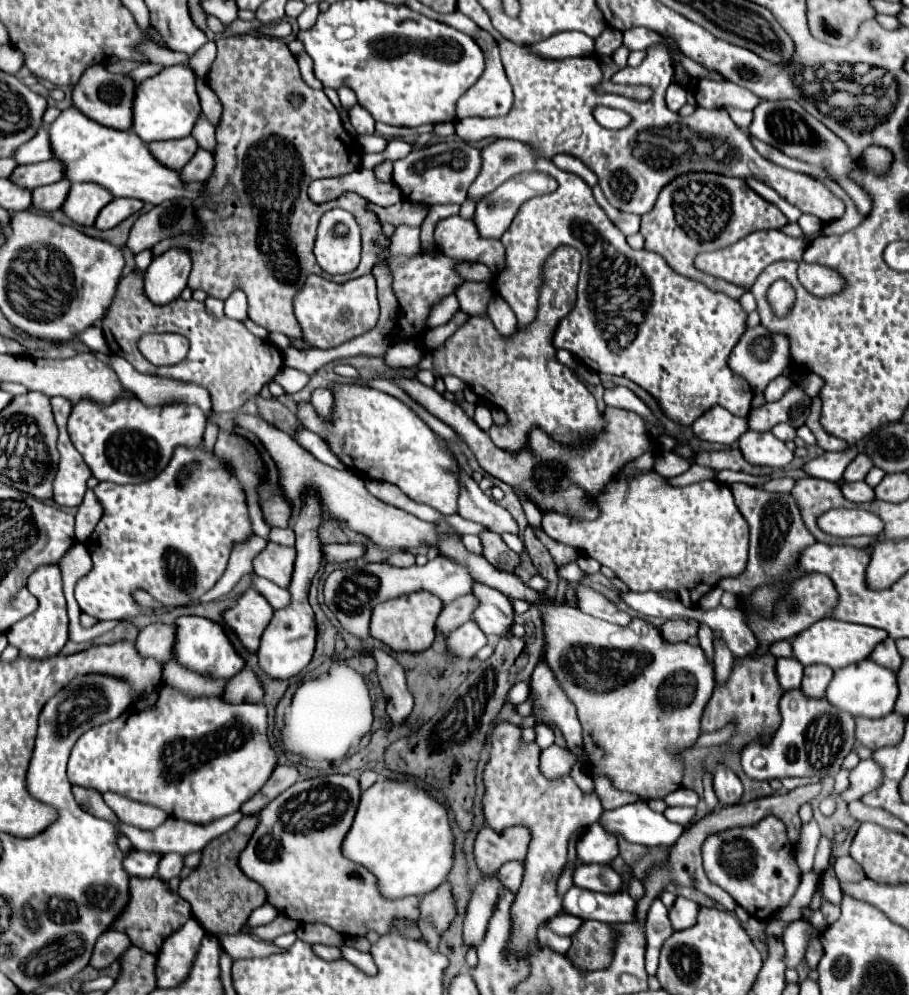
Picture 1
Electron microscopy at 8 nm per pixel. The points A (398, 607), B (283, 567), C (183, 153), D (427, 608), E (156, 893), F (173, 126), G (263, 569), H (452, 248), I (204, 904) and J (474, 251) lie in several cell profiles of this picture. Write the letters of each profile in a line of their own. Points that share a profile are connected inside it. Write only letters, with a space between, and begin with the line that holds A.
A D
B G
C
E
F
H J
I

